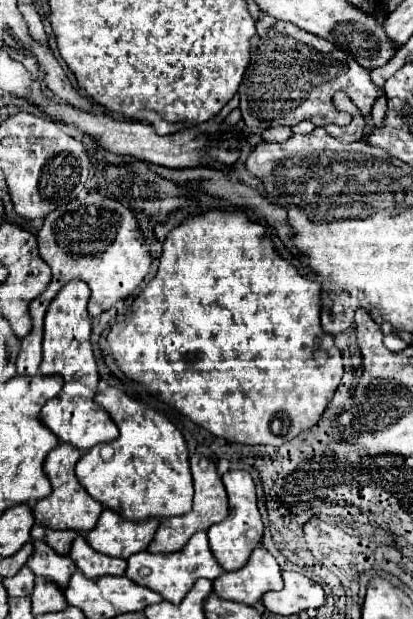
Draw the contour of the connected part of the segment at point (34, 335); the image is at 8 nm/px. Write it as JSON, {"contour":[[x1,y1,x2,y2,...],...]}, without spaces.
{"contour":[[88,192,86,196,50,212,50,216,46,216,44,220,42,230,38,232,38,248,42,260,52,268,52,280,48,288,30,302,32,330,30,336,22,338,22,348,16,362,18,374,24,376,38,374,38,366,42,360,44,312,66,282,70,282,72,278,80,278,90,286,92,294,88,302,88,312,90,316,98,316,104,310,112,308,118,300,124,300,136,288,140,288,152,264,152,254,134,212,122,202,100,192]]}

